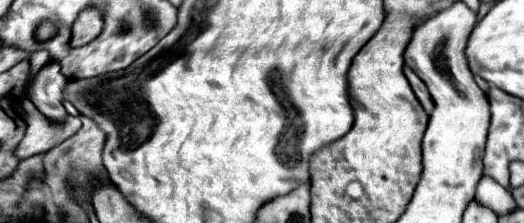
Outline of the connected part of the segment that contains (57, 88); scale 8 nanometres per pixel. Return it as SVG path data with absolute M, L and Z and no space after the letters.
M55 61L43 67L31 85L29 97L33 105L51 123L63 123L67 117L67 111L63 107L65 85L67 85L67 77L61 75L61 67Z

